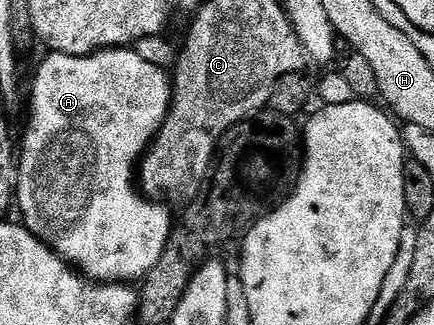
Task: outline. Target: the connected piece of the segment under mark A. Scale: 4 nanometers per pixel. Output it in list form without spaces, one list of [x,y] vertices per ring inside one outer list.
[[[131,47],[100,49],[99,52],[84,57],[70,57],[64,53],[52,52],[48,52],[46,56],[35,73],[35,86],[31,89],[31,122],[28,123],[27,134],[23,137],[23,153],[21,149],[17,157],[17,209],[19,205],[19,213],[23,216],[20,217],[22,224],[68,265],[77,267],[84,278],[92,282],[138,282],[146,277],[157,263],[157,259],[161,259],[173,228],[171,213],[166,209],[168,206],[144,195],[137,188],[137,166],[143,154],[147,152],[148,145],[154,141],[156,133],[162,127],[167,112],[171,110],[172,78],[168,70],[153,67],[153,63],[141,59],[141,55],[137,55]]]

